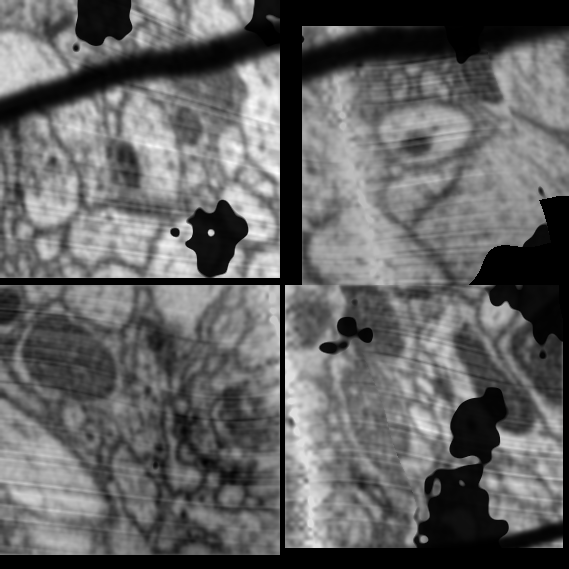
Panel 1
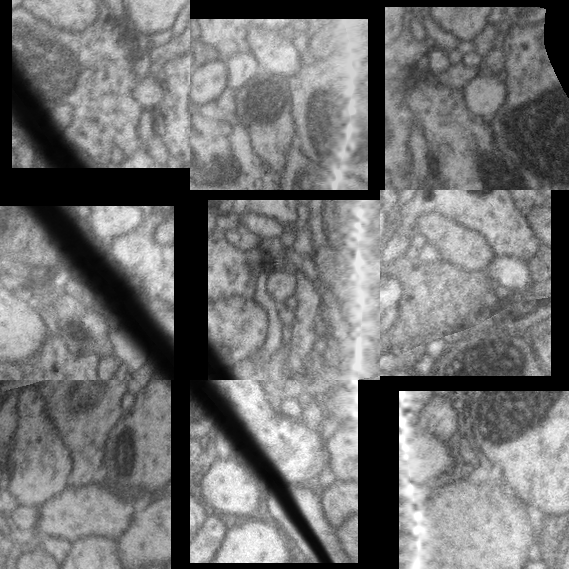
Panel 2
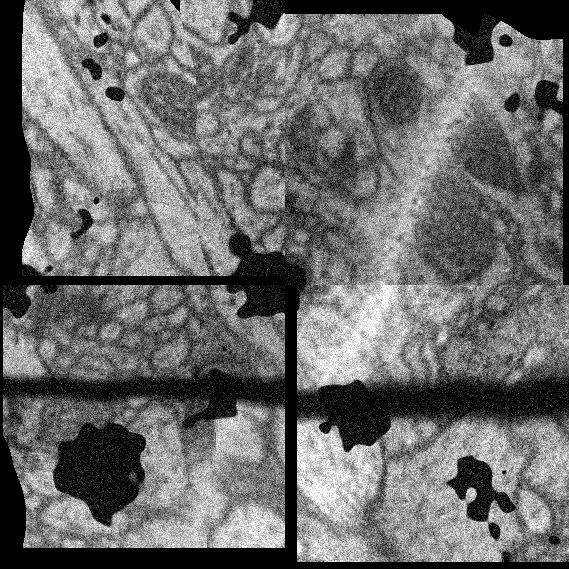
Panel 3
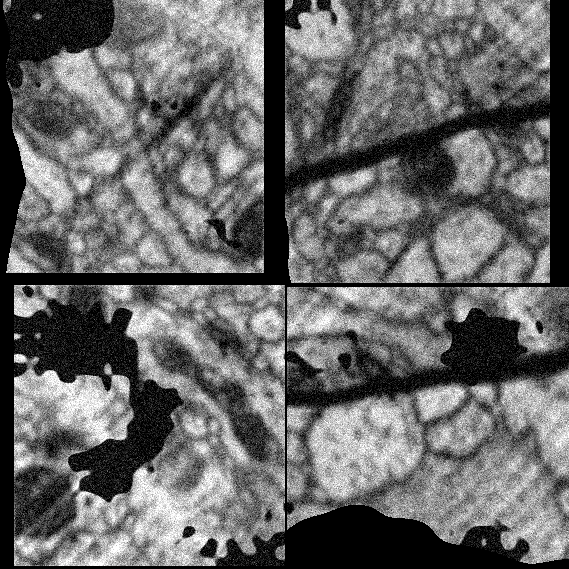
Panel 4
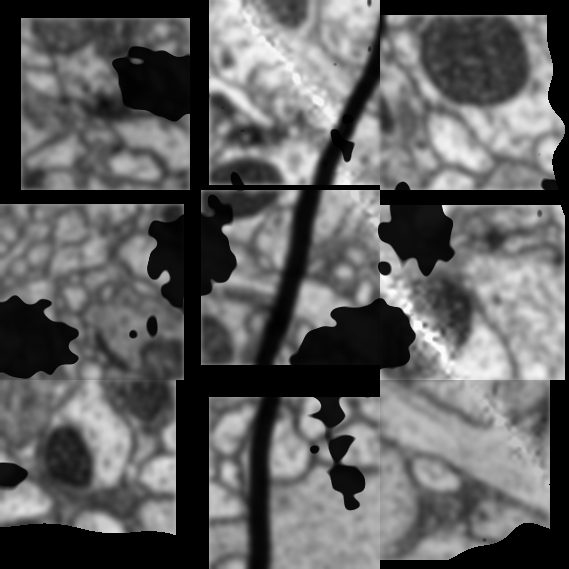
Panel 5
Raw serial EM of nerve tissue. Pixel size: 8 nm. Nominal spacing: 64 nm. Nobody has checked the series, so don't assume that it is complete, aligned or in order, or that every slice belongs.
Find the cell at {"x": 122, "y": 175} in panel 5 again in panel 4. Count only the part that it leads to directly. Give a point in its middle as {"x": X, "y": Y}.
{"x": 198, "y": 177}

